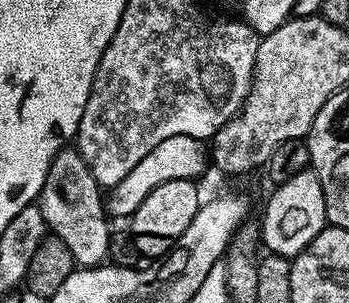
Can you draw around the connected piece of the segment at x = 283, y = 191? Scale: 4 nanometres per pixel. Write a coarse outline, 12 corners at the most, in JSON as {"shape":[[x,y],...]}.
{"shape":[[314,170],[276,186],[261,220],[266,250],[292,258],[326,228]]}

